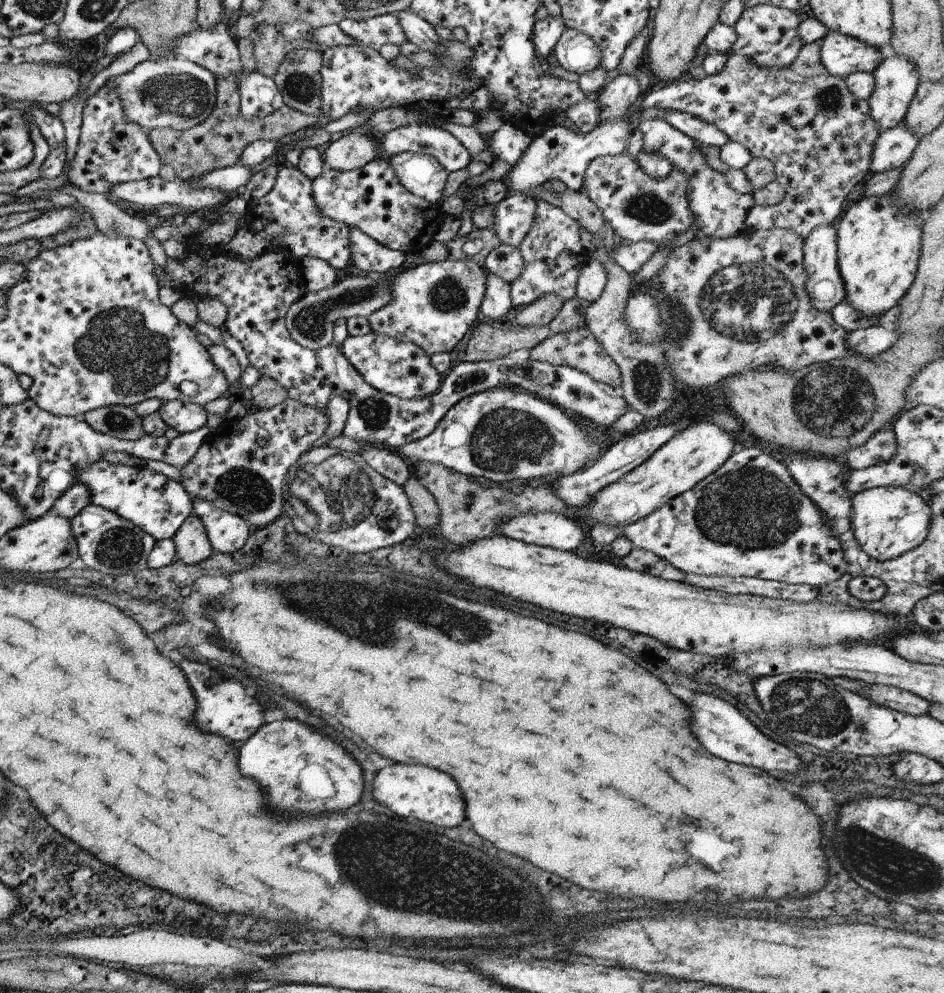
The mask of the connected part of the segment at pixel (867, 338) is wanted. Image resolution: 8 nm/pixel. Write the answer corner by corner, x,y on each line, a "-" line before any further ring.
874,325
847,331
845,340
848,349
864,357
873,357
896,342
897,333
893,326

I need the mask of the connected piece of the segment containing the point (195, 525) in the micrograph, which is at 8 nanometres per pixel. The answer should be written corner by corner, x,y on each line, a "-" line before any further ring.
190,515
171,538
175,546
175,558
187,565
195,565
214,553
206,529
200,517

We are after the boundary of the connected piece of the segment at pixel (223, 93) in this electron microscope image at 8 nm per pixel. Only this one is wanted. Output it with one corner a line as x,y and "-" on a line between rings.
239,77
216,78
217,99
215,107
204,122
185,131
162,127
155,128
148,133
161,161
172,165
182,179
199,177
216,169
233,167
239,162
239,156
244,147
247,147
252,141
260,139
278,141
282,136
288,136
292,132
312,128
318,120
320,123
320,115
307,115
286,105
282,105
268,116
247,121
239,111
241,101
237,88

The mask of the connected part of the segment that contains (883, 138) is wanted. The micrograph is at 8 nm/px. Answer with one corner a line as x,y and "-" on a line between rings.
903,124
879,134
871,154
870,170
876,174
900,169
908,162
920,139

